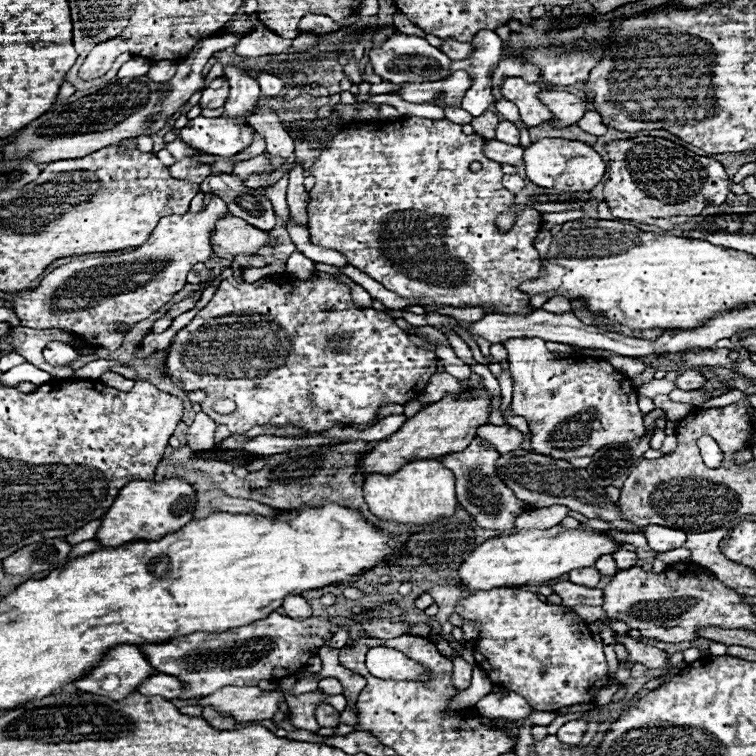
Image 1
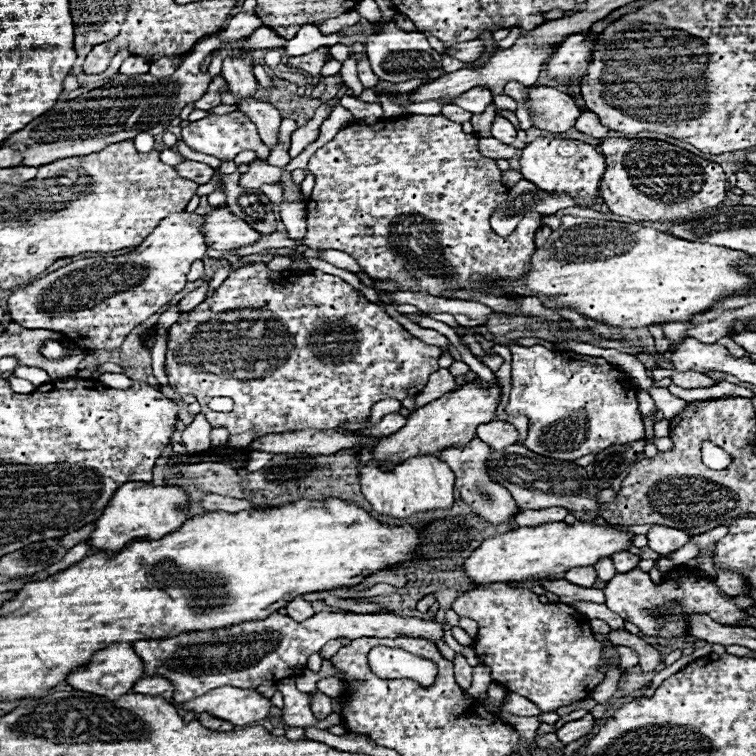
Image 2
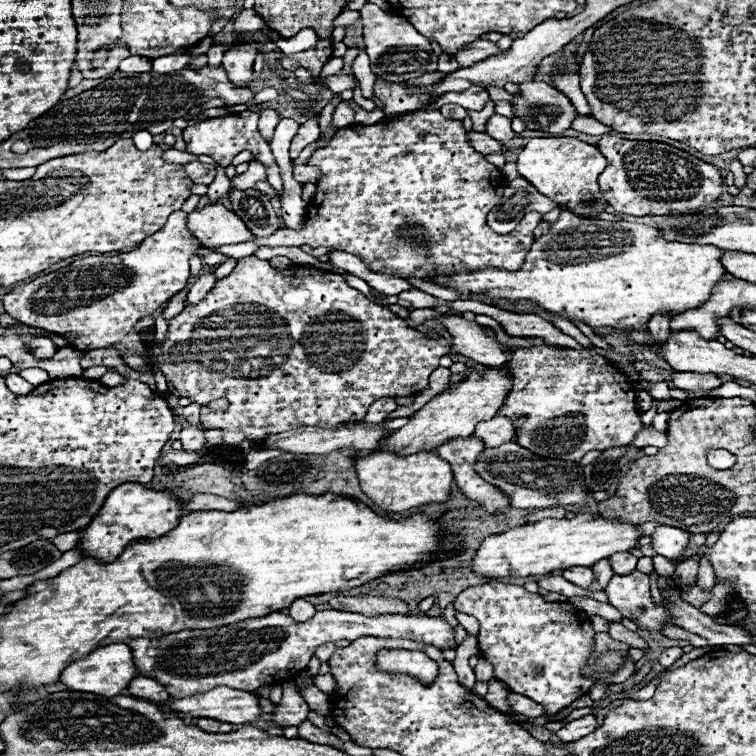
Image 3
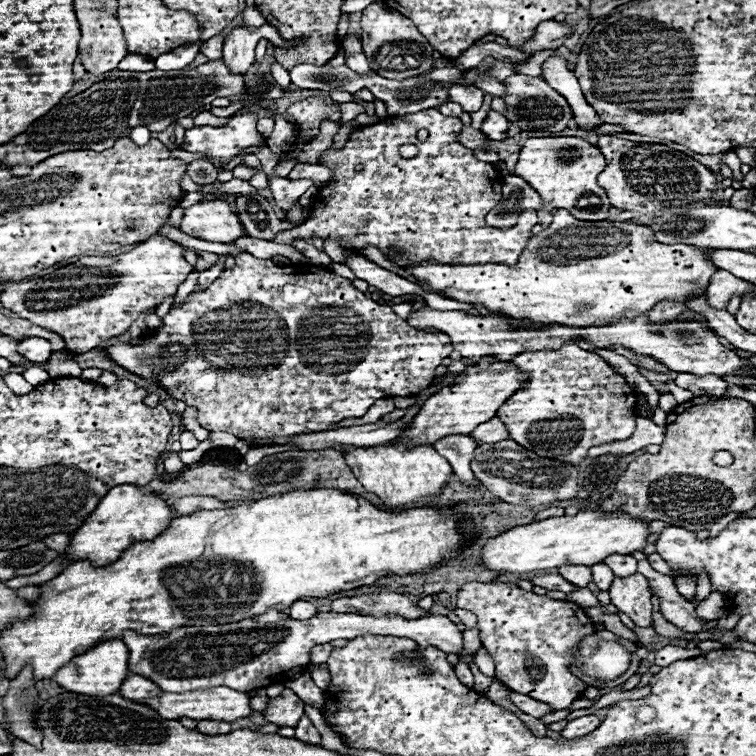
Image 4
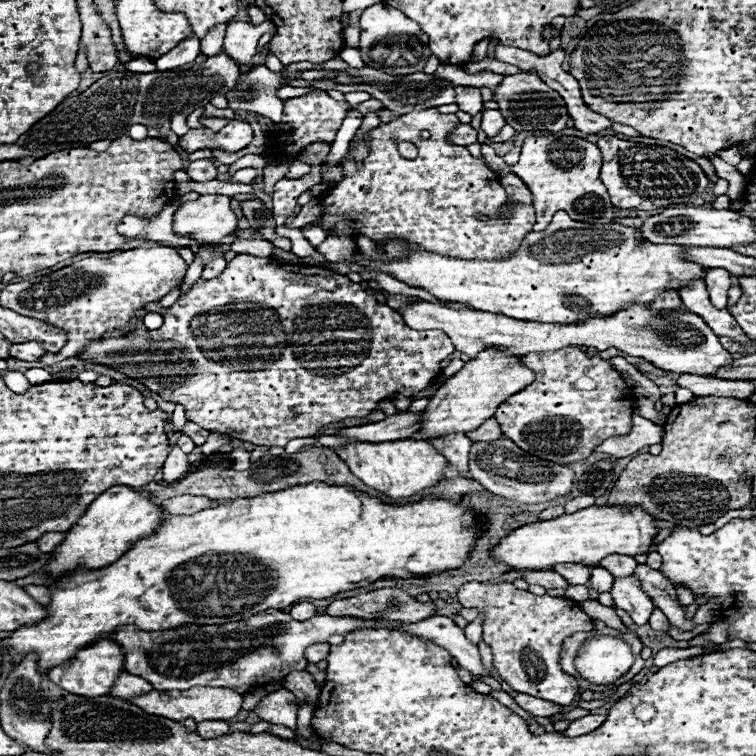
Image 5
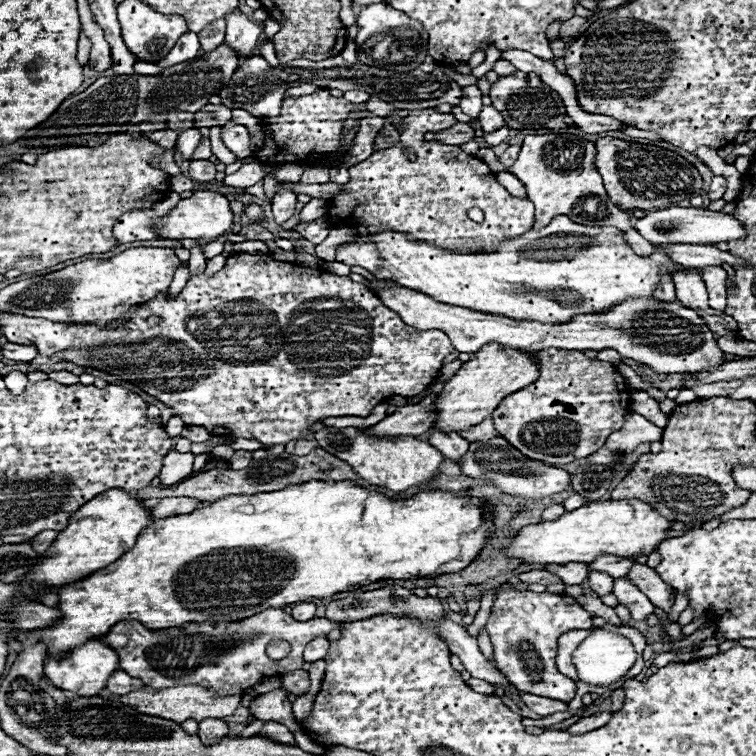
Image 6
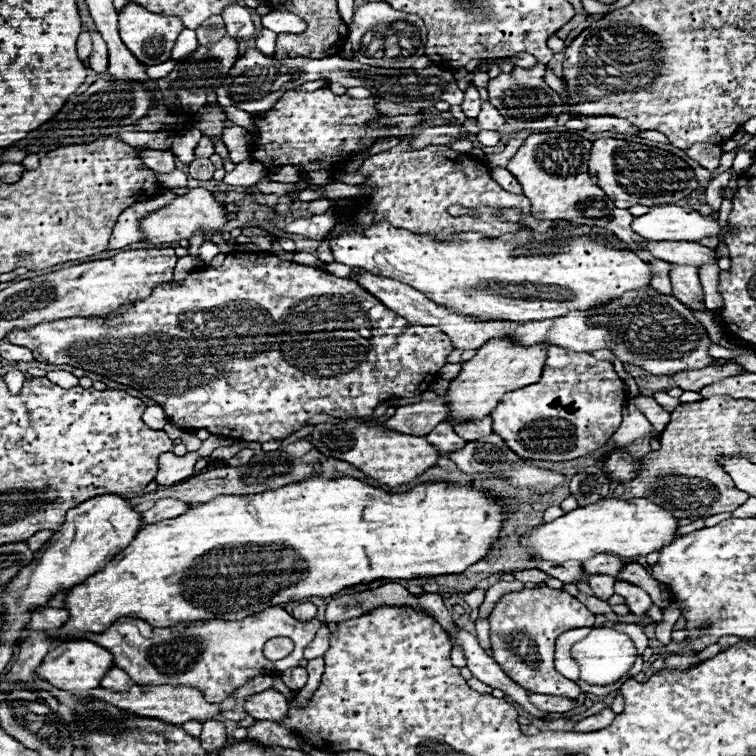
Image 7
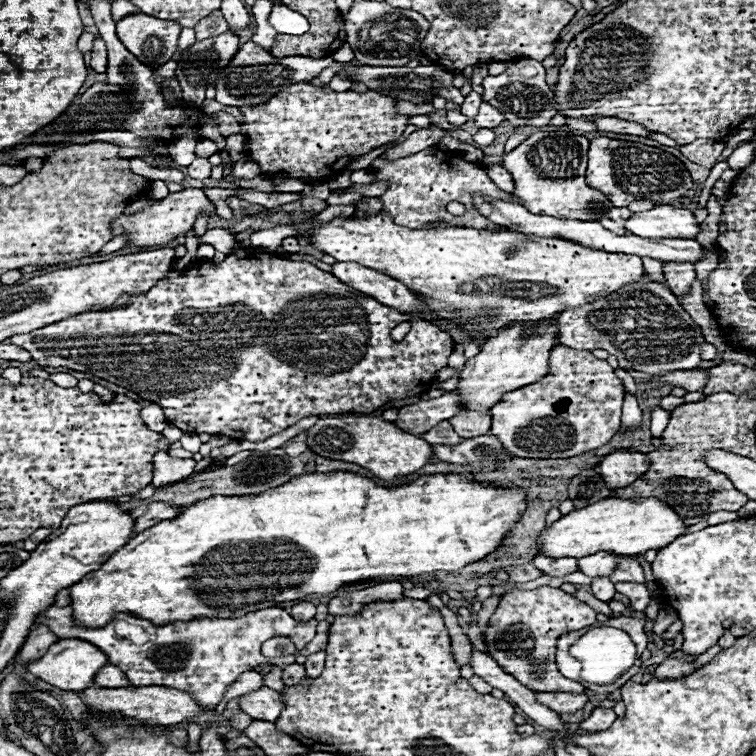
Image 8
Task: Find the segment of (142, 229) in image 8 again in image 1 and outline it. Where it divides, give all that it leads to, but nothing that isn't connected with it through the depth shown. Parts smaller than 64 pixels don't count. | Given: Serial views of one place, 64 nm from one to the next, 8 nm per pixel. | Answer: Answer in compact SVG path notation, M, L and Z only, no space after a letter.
M236 216L218 218L212 232L212 250L218 254L256 254L264 246L272 246L274 238L268 232L258 232L258 228L238 220Z

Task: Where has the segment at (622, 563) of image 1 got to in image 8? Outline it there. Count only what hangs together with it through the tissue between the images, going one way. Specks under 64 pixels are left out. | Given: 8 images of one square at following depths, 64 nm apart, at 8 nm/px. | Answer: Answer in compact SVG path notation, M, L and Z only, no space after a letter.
M598 552L592 556L584 556L578 560L578 570L588 576L608 576L614 570L614 556L606 552Z

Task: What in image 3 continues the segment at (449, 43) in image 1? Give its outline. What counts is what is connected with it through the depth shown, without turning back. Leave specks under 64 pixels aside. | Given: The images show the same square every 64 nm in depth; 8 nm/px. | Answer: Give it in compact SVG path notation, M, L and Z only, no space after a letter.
M476 40L476 42L470 42L466 44L464 48L460 48L454 58L456 62L460 64L460 68L468 68L468 66L474 66L486 58L490 58L492 54L500 54L504 50L500 50L496 46L496 42L490 42L490 40Z

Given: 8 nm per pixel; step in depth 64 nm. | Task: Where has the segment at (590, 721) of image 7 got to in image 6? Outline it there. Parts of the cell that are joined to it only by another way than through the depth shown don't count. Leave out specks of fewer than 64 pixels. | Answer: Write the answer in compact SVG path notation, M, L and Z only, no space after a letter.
M600 712L600 714L594 714L594 716L582 718L582 720L578 720L576 724L570 726L570 732L572 732L572 734L584 734L584 732L598 730L598 728L602 728L606 722L610 722L610 718L612 718L612 712Z

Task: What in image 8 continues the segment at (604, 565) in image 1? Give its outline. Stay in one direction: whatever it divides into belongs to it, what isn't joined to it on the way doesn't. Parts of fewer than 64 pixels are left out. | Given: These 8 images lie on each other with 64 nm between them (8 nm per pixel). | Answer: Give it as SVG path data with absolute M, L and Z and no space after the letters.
M604 576L604 578L594 578L594 582L592 582L590 586L592 586L592 594L594 594L598 600L602 600L602 602L610 602L612 596L616 594L614 584L608 580L608 576Z

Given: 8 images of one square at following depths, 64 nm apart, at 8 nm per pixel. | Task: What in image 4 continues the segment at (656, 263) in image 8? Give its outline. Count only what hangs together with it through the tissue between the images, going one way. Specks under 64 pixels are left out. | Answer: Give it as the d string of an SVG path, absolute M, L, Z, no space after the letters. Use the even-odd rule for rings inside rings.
M546 136L528 138L520 150L520 160L514 166L514 174L522 176L542 198L542 208L538 210L538 224L532 228L538 234L550 226L552 210L566 208L578 220L600 222L608 216L610 202L604 188L598 184L598 174L606 166L602 152L590 142L574 136ZM662 300L662 302L658 302L658 304L648 312L648 316L650 316L650 320L654 320L654 322L666 322L666 320L672 320L674 316L686 312L686 310L688 310L688 308L686 308L682 302Z

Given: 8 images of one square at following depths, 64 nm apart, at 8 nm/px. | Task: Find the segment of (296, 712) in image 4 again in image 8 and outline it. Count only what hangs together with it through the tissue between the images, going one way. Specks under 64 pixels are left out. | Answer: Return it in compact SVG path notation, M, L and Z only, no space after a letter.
M266 686L240 696L240 710L246 712L252 720L274 722L280 716L282 708L284 708L284 704L282 704L280 692L270 690Z

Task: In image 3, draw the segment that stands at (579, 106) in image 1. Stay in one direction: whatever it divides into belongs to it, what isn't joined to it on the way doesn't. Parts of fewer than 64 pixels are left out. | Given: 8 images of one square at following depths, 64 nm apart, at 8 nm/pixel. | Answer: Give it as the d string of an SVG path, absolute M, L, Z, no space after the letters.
M522 82L518 84L518 94L514 94L512 100L512 108L514 108L514 118L522 118L526 124L526 130L544 130L550 134L562 134L564 130L570 128L572 120L576 118L576 110L570 104L570 100L558 92L556 88L552 88L546 82Z

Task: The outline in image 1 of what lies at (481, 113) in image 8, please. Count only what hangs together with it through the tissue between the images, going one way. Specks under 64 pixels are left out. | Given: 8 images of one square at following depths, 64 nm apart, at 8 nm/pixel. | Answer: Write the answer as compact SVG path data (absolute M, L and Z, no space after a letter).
M500 120L498 122L498 126L496 126L496 140L516 146L518 144L518 136L520 136L520 132L518 132L518 128L512 122L508 122L508 120Z

